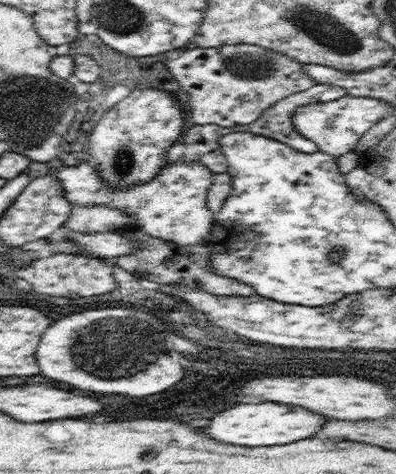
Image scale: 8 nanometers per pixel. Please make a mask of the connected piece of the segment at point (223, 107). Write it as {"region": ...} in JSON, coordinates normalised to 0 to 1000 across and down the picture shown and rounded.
{"region":[[[578,93],[578,97],[553,97],[553,101],[495,99],[462,110],[432,110],[419,116],[417,139],[432,152],[437,169],[447,169],[452,181],[477,203],[472,255],[492,257],[497,264],[548,262],[556,270],[634,262],[659,245],[669,228],[684,228],[702,219],[705,211],[768,194],[795,179],[775,156],[760,152],[760,141],[765,141],[760,131],[740,127],[735,118],[715,110],[705,114],[694,105],[674,105],[649,93],[598,93],[598,97]]]}

